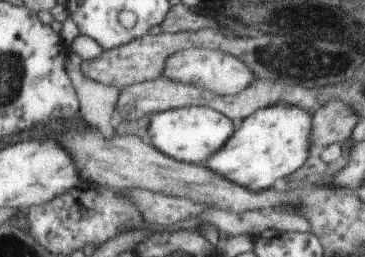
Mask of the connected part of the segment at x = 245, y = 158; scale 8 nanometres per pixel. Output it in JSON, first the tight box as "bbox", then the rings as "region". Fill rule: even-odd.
{"bbox":[202,103,311,193],"region":[[[283,103],[261,109],[244,120],[228,143],[202,164],[212,173],[245,190],[254,193],[266,191],[276,180],[298,170],[310,156],[308,136],[311,131],[311,114]]]}

